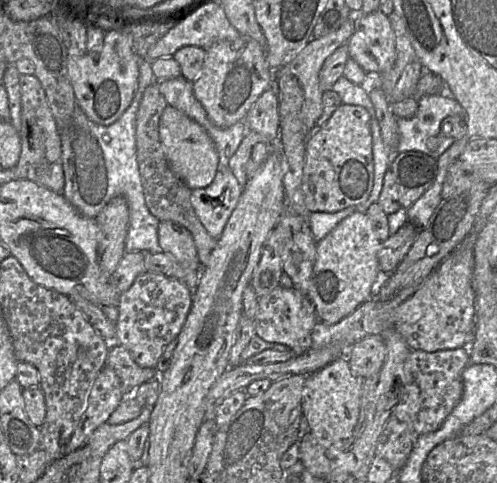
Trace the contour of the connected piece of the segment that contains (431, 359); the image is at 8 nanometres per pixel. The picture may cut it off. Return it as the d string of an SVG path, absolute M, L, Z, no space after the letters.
M468 347L426 352L410 351L404 364L404 386L392 414L407 423L416 435L437 430L463 394L463 372L470 361Z

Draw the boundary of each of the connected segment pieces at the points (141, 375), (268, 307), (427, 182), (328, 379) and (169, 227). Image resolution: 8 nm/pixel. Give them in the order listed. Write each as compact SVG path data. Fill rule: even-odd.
M111 343L105 365L120 379L126 395L132 394L137 386L158 377L156 368L139 366L130 352L122 345Z
M278 285L269 294L258 298L255 334L264 341L283 344L296 354L302 354L310 348L310 334L318 321L315 307L307 296L294 288Z
M417 151L398 153L390 169L397 183L400 205L404 209L423 196L438 174L437 160Z
M344 356L307 376L302 391L302 415L307 420L309 432L324 448L329 448L335 443L342 443L351 436L359 416L362 384L363 379L352 372L348 360Z
M160 221L158 243L161 252L171 255L185 268L200 272L195 242L186 228L170 221Z

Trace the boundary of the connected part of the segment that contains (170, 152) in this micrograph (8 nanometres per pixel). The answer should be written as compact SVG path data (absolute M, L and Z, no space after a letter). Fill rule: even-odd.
M167 105L160 117L159 136L170 169L190 190L206 188L211 184L219 155L207 131L199 123Z

